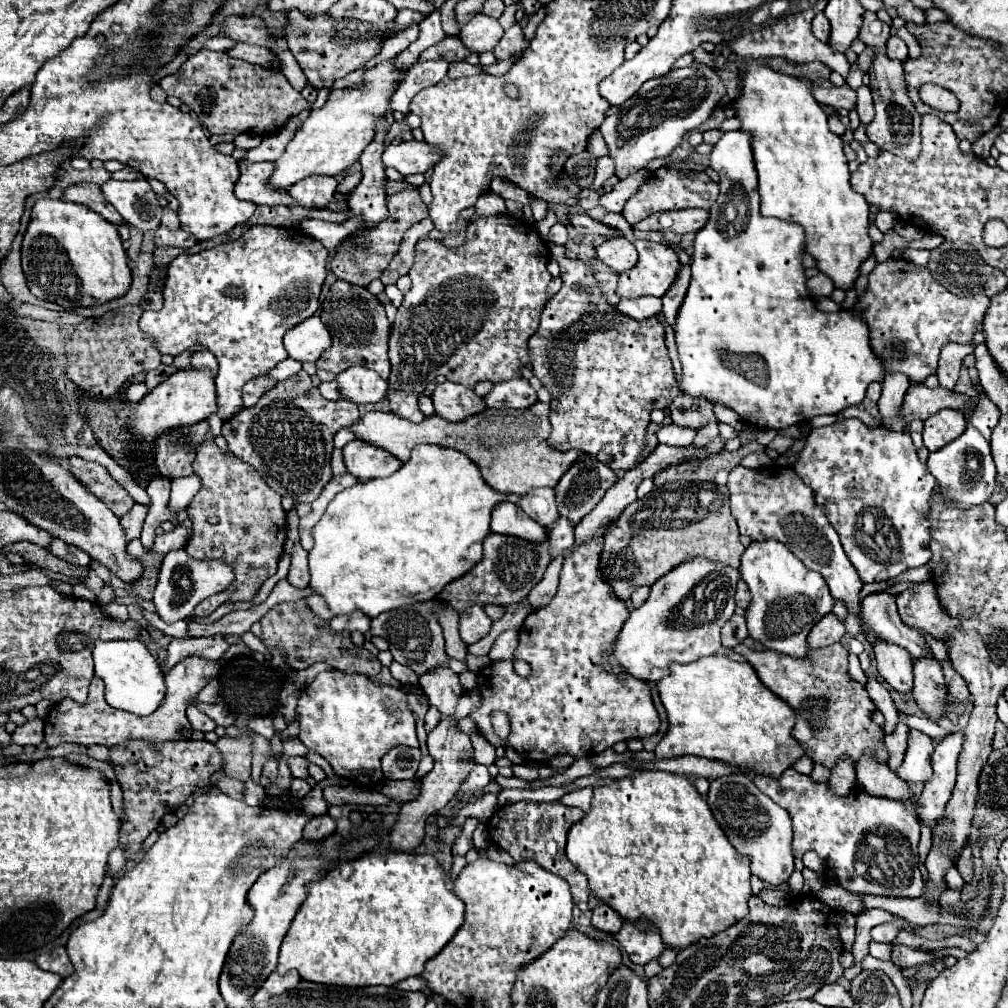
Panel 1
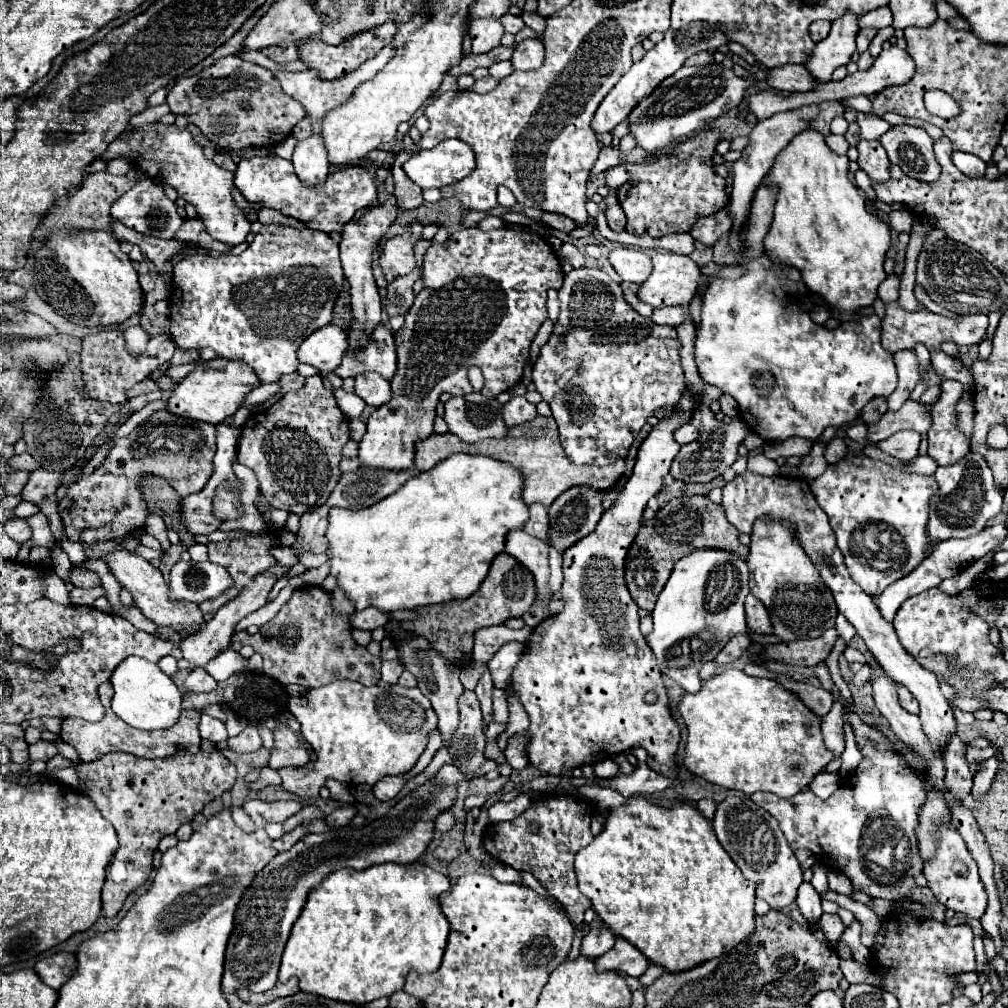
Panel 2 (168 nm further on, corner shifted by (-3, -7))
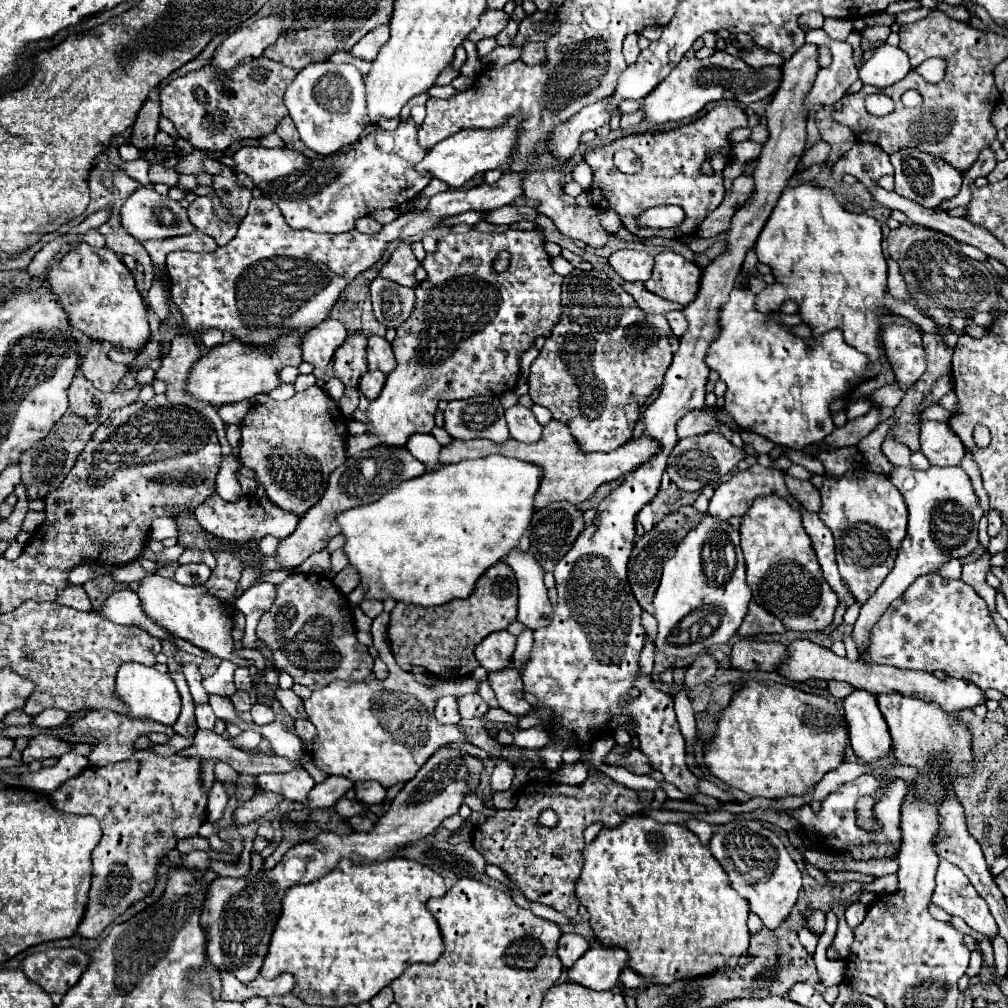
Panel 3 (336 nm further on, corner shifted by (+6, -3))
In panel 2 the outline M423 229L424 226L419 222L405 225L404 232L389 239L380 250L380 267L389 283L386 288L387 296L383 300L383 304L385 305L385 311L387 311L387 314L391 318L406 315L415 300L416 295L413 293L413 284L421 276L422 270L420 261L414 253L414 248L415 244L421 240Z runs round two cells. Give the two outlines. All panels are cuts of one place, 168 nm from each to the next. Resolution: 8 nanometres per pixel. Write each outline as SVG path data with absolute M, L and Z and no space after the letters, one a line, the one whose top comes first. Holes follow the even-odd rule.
M419 222L405 225L404 232L389 239L380 250L380 267L388 283L392 283L398 277L409 276L420 267L414 248L421 240L423 229L424 226Z
M418 267L409 276L398 277L387 285L387 296L383 304L389 317L404 316L408 313L416 297L413 284L421 274L421 267Z

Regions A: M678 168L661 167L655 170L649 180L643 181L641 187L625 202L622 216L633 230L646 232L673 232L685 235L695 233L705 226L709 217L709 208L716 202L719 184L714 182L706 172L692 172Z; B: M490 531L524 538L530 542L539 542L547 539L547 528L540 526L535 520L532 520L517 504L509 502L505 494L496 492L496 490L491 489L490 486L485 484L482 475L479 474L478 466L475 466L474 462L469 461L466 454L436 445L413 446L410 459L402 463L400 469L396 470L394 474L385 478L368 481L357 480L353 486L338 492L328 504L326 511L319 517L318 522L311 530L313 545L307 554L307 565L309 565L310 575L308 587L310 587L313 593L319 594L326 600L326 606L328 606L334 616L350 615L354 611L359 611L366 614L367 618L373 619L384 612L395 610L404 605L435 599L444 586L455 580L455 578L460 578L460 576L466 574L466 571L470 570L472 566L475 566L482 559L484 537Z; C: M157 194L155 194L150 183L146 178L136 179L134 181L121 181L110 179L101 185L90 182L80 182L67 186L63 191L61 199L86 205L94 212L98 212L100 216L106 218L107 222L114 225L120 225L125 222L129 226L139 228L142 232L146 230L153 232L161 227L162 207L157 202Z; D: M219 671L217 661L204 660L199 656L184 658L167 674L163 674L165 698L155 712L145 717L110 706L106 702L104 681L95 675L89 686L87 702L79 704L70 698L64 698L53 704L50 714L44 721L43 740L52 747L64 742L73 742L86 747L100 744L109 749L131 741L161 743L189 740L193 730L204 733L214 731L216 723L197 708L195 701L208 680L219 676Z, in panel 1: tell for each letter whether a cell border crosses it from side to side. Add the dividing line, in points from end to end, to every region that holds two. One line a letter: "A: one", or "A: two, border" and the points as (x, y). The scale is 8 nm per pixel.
A: two, border (708, 209), (685, 207), (682, 209), (655, 211), (632, 226)
B: two, border (506, 500), (500, 501), (490, 511), (489, 528), (491, 530)
C: two, border (100, 185), (99, 188), (102, 196), (124, 221)
D: two, border (195, 704), (192, 704), (186, 710), (186, 716), (192, 730)

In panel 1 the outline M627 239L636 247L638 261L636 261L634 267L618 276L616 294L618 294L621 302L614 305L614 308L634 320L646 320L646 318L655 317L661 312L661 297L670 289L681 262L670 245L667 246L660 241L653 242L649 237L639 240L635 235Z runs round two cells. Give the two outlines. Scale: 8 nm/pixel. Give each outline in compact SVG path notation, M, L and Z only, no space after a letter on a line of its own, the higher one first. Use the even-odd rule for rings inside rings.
M634 235L627 239L636 247L638 261L636 261L634 267L618 276L616 294L620 299L633 299L640 296L662 297L670 289L671 283L675 280L675 274L677 274L681 265L677 253L670 245L667 246L660 241L653 242L649 237L639 240Z
M640 296L633 299L621 299L614 308L634 320L646 320L655 317L662 310L661 297Z

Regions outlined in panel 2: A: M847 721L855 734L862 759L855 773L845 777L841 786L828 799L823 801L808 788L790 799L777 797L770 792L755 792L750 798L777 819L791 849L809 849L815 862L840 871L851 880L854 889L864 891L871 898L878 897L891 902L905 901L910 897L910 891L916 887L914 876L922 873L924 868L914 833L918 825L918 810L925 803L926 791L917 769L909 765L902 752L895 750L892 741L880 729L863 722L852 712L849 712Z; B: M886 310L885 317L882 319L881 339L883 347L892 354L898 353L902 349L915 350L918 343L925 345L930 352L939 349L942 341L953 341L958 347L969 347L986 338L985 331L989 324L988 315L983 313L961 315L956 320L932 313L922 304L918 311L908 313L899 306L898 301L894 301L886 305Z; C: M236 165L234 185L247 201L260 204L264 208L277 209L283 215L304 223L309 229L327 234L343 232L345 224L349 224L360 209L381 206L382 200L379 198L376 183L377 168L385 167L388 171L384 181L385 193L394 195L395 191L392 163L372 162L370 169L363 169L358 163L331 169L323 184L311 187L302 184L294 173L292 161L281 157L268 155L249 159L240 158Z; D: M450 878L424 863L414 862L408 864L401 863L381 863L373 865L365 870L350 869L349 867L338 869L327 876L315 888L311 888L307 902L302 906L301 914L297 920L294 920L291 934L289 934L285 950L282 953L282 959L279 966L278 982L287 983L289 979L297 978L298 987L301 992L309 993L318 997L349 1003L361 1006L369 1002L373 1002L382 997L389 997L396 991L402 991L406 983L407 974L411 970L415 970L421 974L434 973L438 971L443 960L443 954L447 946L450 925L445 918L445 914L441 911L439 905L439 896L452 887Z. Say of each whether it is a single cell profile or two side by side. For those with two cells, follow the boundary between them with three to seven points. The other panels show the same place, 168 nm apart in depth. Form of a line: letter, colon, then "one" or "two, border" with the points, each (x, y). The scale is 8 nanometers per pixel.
A: one
B: one
C: one
D: one

